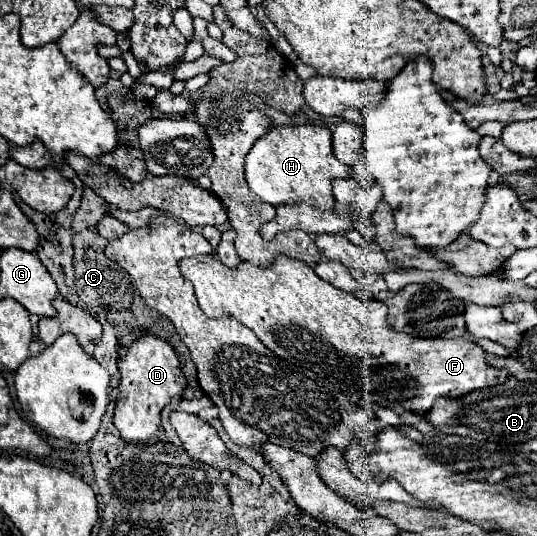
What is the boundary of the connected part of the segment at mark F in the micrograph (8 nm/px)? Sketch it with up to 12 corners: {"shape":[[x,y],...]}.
{"shape":[[278,257],[180,261],[206,317],[388,405],[500,385],[464,337],[394,331],[382,301]]}

